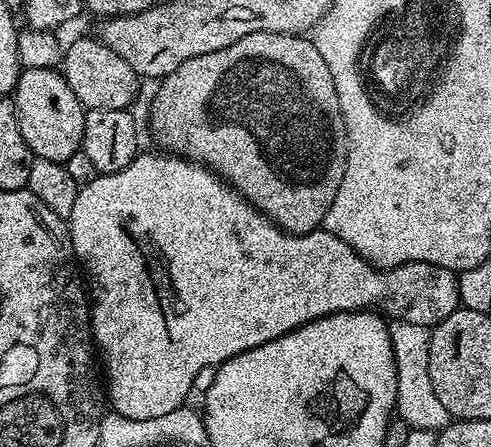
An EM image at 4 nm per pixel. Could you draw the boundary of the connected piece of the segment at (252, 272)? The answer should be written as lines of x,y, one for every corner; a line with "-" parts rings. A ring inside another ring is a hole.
138,152
135,160
127,163
123,171
100,174
93,182
78,188
75,208
67,218
73,256
79,259
82,266
90,265
89,273
87,269
87,285
91,290
93,340
103,362
103,381
107,386
107,401
112,412
127,415
127,419
159,419
159,415
167,415
167,411
175,411
188,402
185,400
188,399
201,369
207,368
208,365
221,365
251,347
259,347
271,339
279,339
279,335
287,335
300,325
306,325
320,317
336,313
376,311
393,321
432,327
447,319
447,315
451,315
461,305
458,274
454,270
422,261
412,261
406,265
389,268
378,267
364,261
350,245
343,243
343,239
326,233
324,228
317,229
314,233
289,233
280,229
268,217
264,217
248,199
242,197
212,169
180,155
156,152

